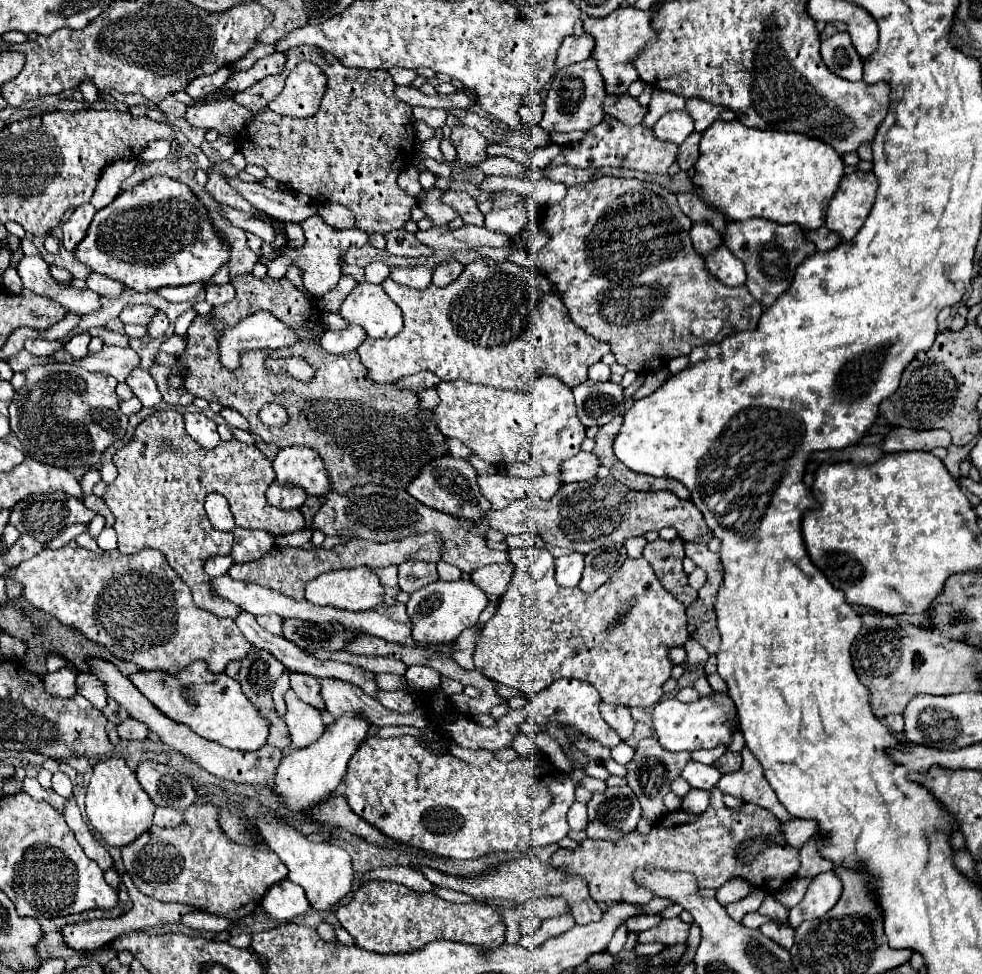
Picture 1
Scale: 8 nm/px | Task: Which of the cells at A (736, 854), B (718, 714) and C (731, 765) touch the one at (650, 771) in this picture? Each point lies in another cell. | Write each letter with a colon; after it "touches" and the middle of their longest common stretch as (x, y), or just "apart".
A: touches (661, 817)
B: touches (667, 749)
C: apart

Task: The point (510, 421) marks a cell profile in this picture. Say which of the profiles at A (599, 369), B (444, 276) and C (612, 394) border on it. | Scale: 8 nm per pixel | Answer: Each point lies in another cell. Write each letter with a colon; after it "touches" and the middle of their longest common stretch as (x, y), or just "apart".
A: apart
B: apart
C: touches (576, 409)

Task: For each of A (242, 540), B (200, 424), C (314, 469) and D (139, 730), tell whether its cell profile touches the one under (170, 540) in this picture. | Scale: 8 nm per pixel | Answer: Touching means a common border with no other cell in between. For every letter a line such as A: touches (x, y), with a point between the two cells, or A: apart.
A: touches (256, 528)
B: touches (193, 438)
C: touches (273, 471)
D: apart

